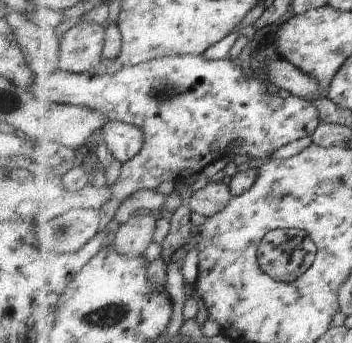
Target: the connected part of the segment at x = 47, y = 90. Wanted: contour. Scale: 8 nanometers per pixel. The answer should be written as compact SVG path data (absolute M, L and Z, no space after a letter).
M173 56L155 58L151 61L126 66L120 59L103 59L94 70L82 74L57 70L50 74L35 74L32 85L26 87L36 100L52 101L58 104L85 106L101 110L111 120L121 120L136 125L145 136L144 148L139 155L122 164L119 179L112 185L114 196L101 210L102 222L99 233L105 230L109 221L121 207L126 197L139 189L159 190L167 182L185 182L191 176L203 171L210 163L226 155L250 155L268 157L283 145L301 137L312 137L322 122L319 110L309 100L290 95L282 99L267 83L257 77L245 77L240 61L207 60L201 56Z

